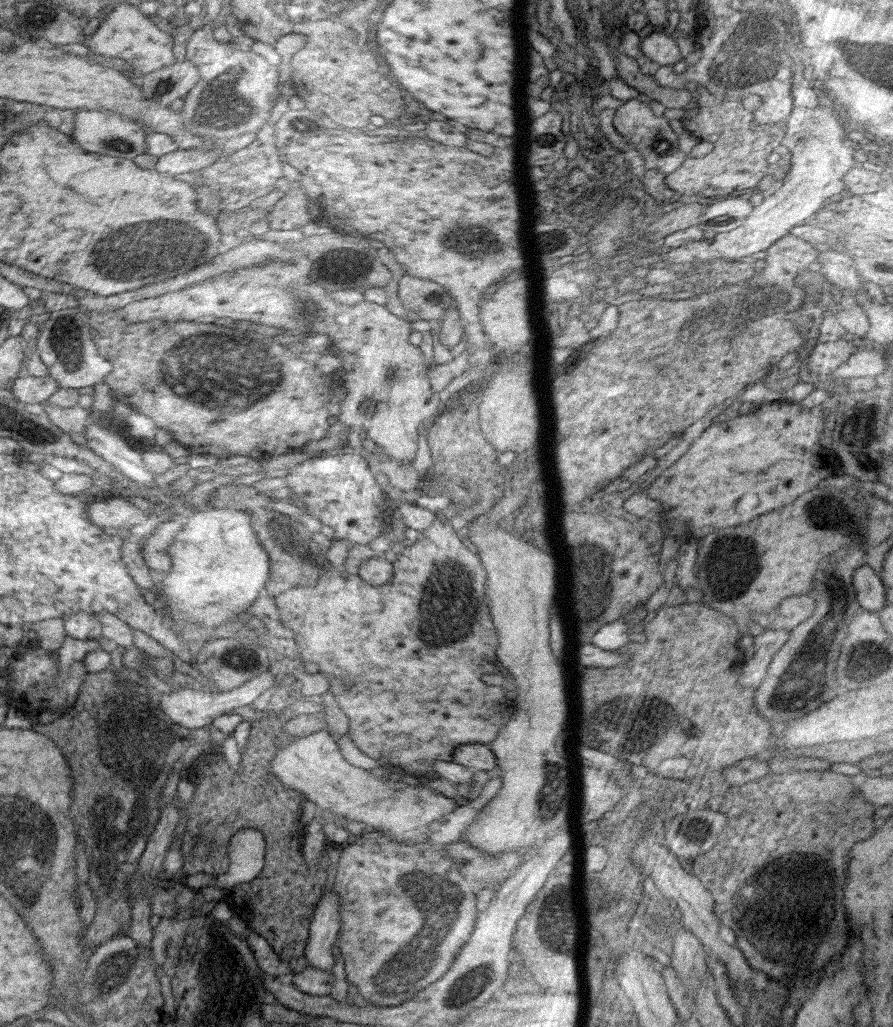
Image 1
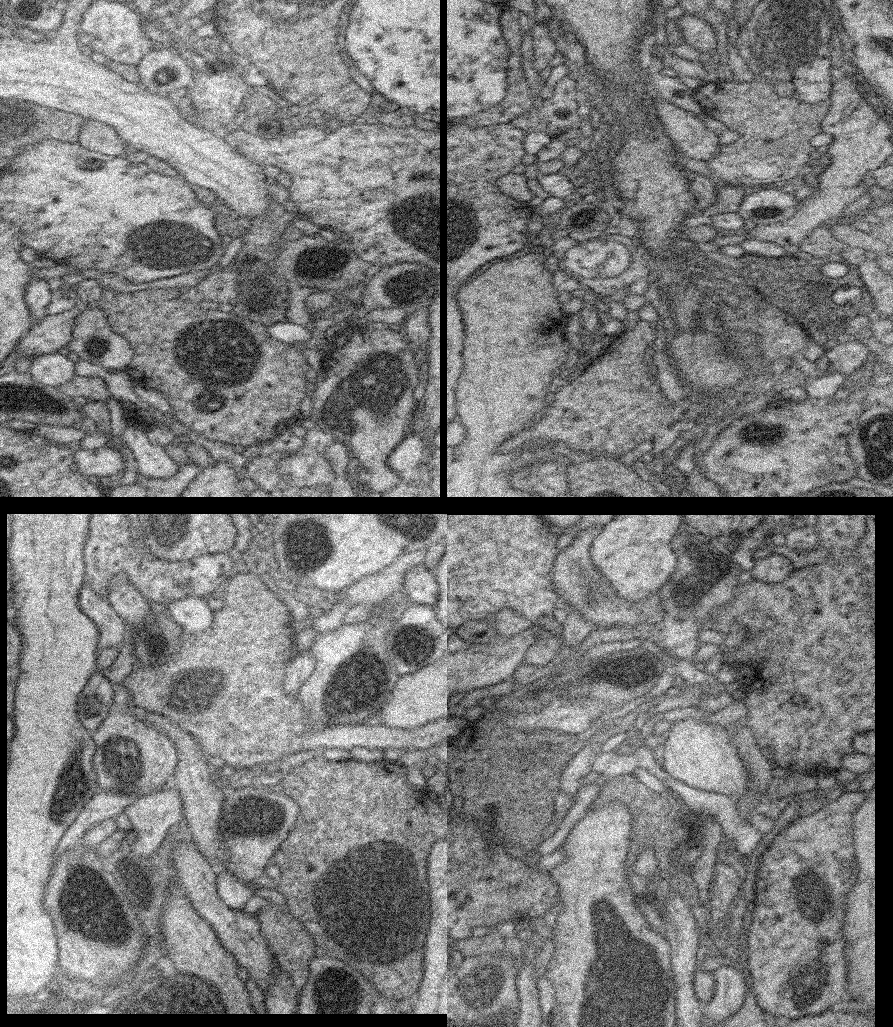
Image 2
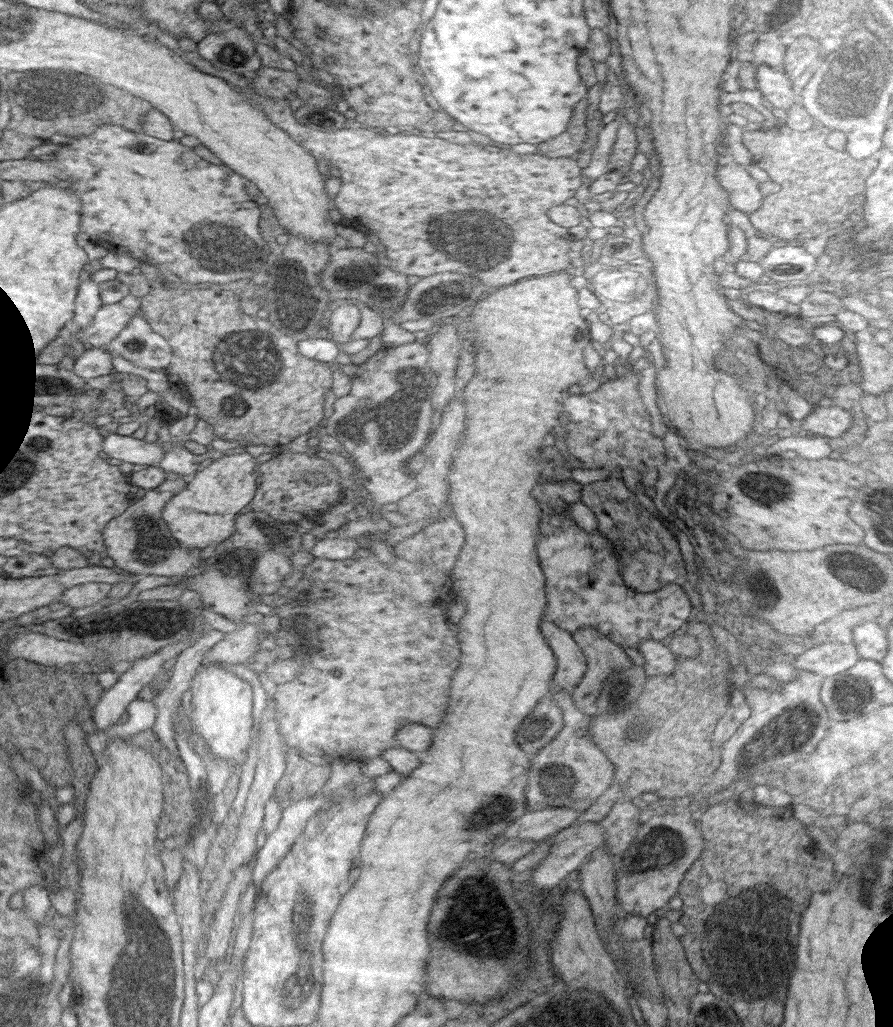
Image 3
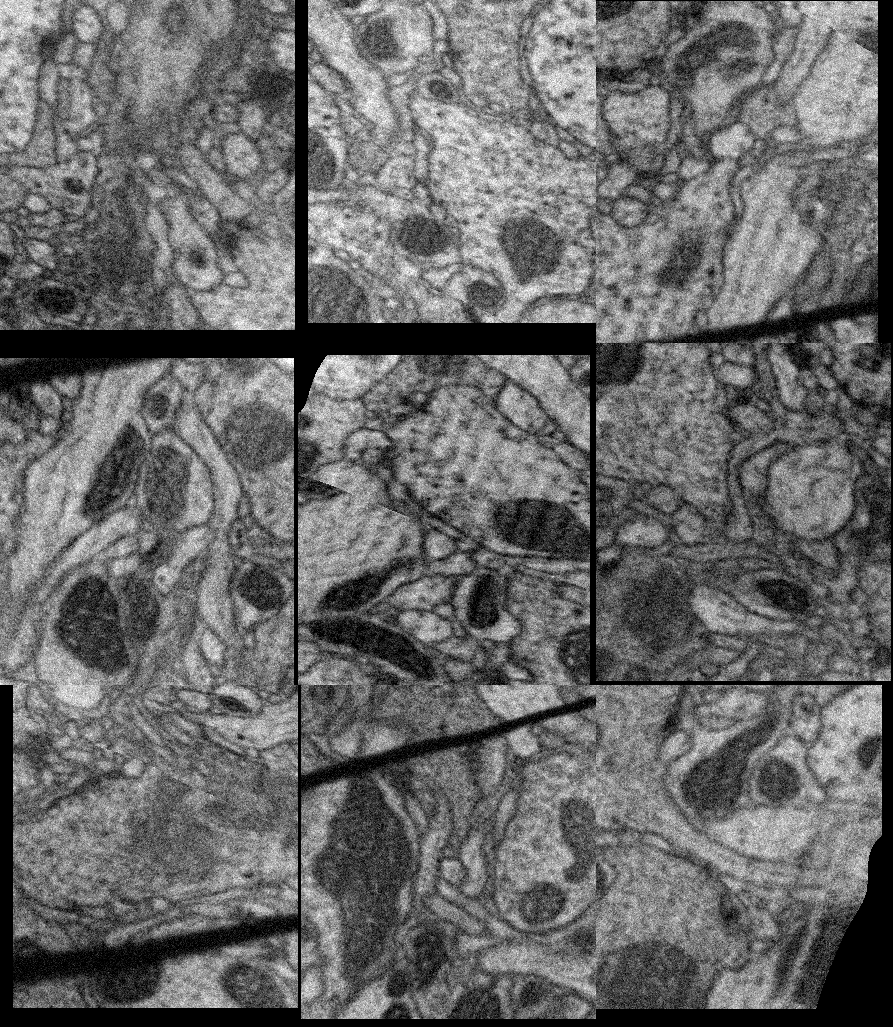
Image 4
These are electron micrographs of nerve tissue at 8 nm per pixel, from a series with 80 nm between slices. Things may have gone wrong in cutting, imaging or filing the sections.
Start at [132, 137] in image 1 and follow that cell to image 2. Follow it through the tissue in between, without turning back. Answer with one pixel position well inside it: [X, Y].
[95, 137]

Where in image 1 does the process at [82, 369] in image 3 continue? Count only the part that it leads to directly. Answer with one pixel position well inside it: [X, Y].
[26, 389]

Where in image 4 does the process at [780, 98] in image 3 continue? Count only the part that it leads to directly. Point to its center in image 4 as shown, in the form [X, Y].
[242, 156]

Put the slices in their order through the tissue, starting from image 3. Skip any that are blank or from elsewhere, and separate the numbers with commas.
3, 2, 4, 1

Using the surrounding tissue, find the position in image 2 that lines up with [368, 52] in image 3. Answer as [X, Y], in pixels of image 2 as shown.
[300, 50]

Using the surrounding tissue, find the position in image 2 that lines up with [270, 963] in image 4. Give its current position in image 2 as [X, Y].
[844, 482]

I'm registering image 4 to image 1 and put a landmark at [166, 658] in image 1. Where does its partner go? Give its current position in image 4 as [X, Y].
[721, 563]

